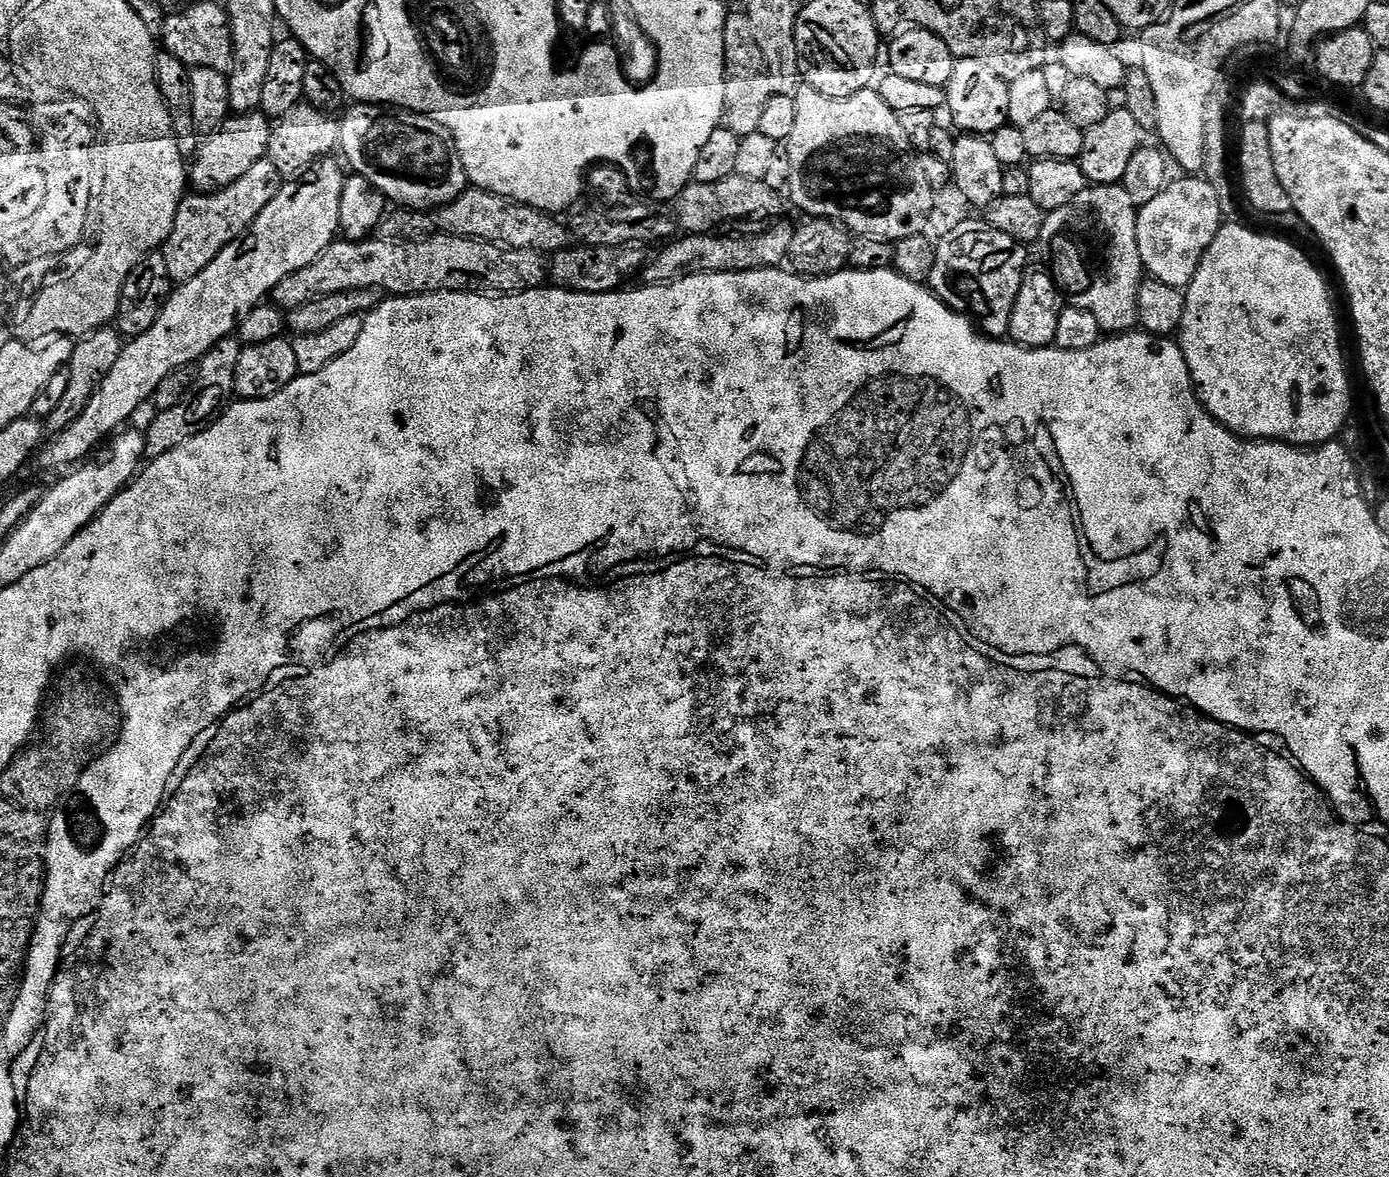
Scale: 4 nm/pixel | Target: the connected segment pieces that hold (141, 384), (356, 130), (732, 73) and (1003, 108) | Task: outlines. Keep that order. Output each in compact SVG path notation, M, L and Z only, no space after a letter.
M325 158L319 161L315 169L316 176L309 175L305 184L300 178L292 178L281 183L278 194L274 194L266 210L262 210L262 214L254 218L249 228L234 242L230 242L230 246L226 246L226 250L222 250L222 254L218 254L218 258L214 258L214 262L210 262L210 266L206 266L202 274L190 278L185 284L176 284L173 287L172 295L164 304L162 314L158 314L158 322L154 322L154 326L150 326L146 334L131 337L125 343L122 354L118 354L118 362L114 362L110 374L102 378L102 386L94 390L94 398L86 402L82 418L78 418L78 422L71 424L62 434L52 436L50 442L39 449L38 461L40 460L42 467L68 470L87 461L91 457L88 455L100 443L103 445L109 437L119 433L127 425L124 423L143 404L147 405L151 401L154 390L158 390L158 385L162 383L162 378L166 378L166 374L174 374L174 370L195 365L219 340L233 335L239 329L242 318L246 318L246 314L250 314L250 310L254 310L256 304L271 297L272 291L282 282L282 278L286 278L286 274L294 274L294 270L310 266L314 258L322 254L322 250L332 245L332 241L337 239L340 232L338 209L342 206L342 190L346 179L345 169L341 161L337 160Z
M356 102L351 106L340 120L339 151L344 151L347 167L357 176L370 178L389 201L397 200L405 208L439 210L469 188L452 132L436 117L389 110L382 104Z
M729 11L724 17L722 30L724 43L724 118L723 127L734 130L734 134L749 136L760 131L762 114L766 110L766 102L774 95L772 88L773 73L766 58L762 54L762 46L758 46L758 37L754 34L754 25L750 23L747 11Z
M970 58L957 59L954 74L946 86L946 112L952 115L951 123L964 134L991 137L993 132L1008 125L1010 114L1009 81L999 76L995 65L987 60Z

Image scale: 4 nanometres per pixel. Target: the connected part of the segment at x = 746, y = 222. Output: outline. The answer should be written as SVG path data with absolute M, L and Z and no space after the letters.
M727 176L722 182L688 183L674 201L674 215L679 227L694 236L735 234L750 237L765 232L781 219L784 204L780 200L783 200L781 193L770 190L764 180Z

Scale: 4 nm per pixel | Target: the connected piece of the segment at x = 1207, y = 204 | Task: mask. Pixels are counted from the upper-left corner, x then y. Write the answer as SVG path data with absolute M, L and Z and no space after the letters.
M1196 174L1184 179L1188 180L1173 179L1153 201L1143 205L1136 225L1145 273L1151 279L1166 282L1166 286L1187 289L1210 242L1220 233L1222 217L1214 186Z

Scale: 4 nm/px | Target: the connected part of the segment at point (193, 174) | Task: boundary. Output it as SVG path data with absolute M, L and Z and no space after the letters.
M241 112L229 115L216 132L203 137L196 152L190 158L186 176L197 193L221 192L226 186L234 186L242 174L254 167L254 162L265 159L268 155L268 143L272 133L272 124L263 112Z

